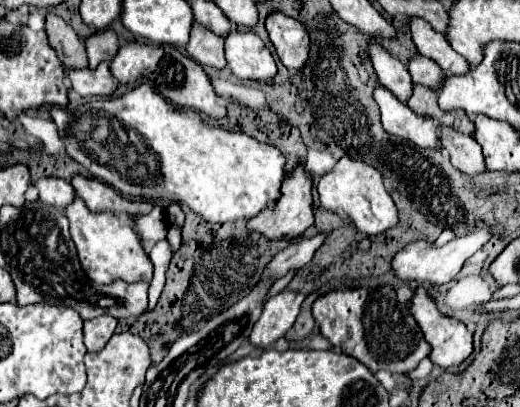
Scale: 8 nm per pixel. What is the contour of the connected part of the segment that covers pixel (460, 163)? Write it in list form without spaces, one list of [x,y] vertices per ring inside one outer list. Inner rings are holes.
[[[440,127],[440,145],[448,151],[450,163],[466,175],[480,175],[486,171],[484,157],[476,139],[466,137],[462,133],[454,133],[454,129]]]

